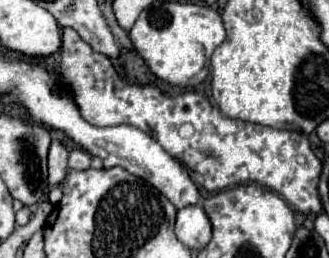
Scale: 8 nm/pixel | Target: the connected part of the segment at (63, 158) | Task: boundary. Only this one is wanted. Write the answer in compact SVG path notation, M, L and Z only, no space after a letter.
M52 141L50 155L48 155L48 183L50 187L56 187L64 181L68 173L68 149L60 141Z

